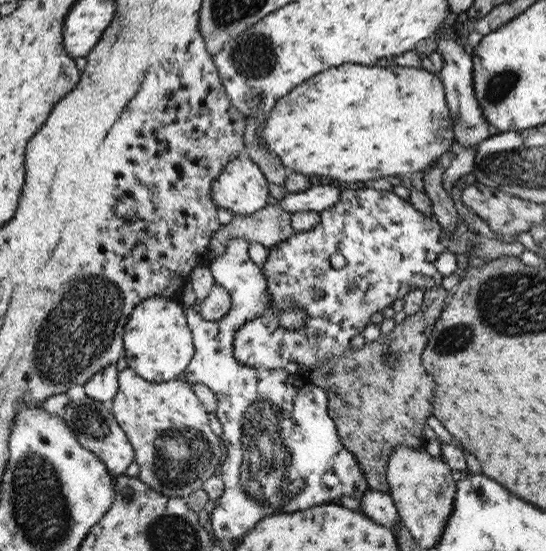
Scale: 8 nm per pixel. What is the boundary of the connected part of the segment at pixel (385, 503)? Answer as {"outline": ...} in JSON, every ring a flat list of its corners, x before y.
{"outline":[[368,489,359,501,360,511,372,521,385,525,388,529,394,529,396,523,401,521,397,507,388,493]]}

